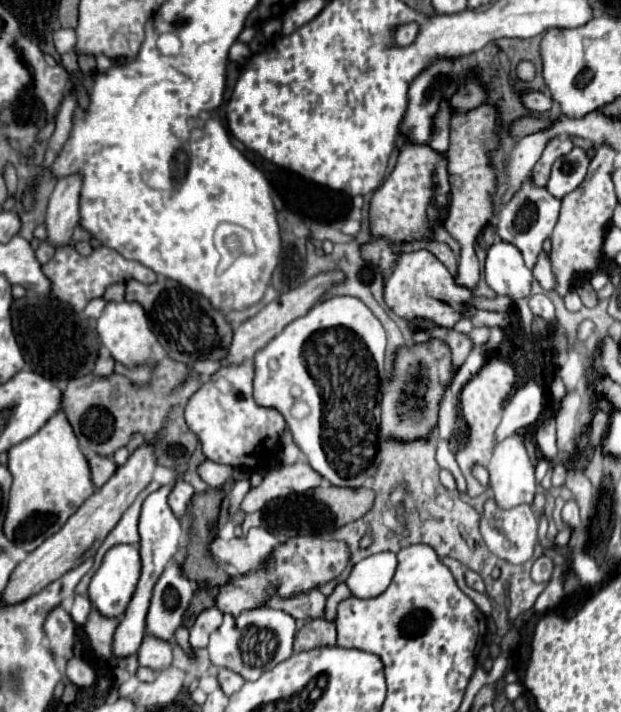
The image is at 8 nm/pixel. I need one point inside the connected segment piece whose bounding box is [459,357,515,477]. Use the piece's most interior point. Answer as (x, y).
(482, 399)

